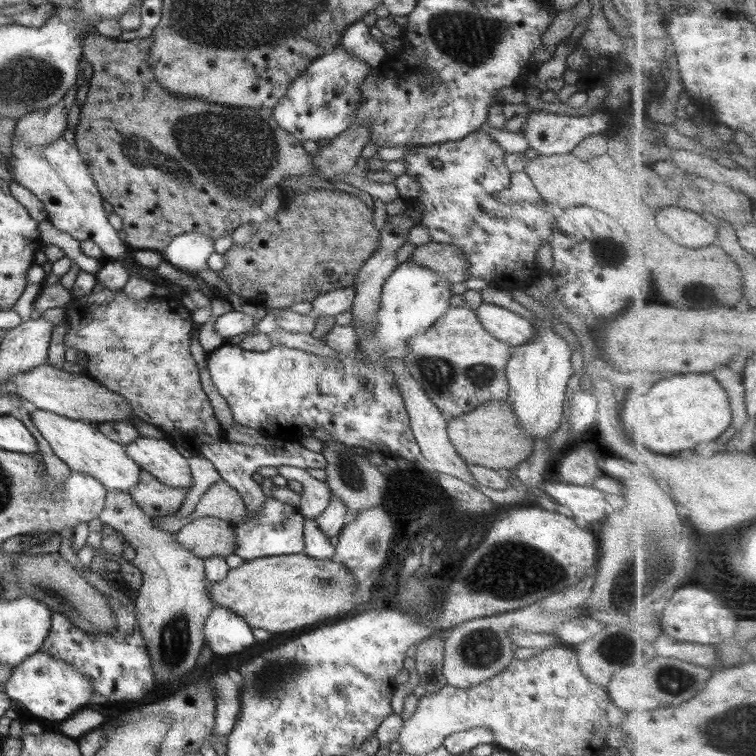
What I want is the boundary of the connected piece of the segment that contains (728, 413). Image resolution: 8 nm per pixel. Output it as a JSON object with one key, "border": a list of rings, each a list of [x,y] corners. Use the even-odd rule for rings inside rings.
{"border":[[[704,372],[704,373],[686,373],[686,374],[678,374],[678,376],[674,376],[674,378],[666,377],[666,380],[652,380],[652,382],[648,382],[648,384],[654,384],[654,388],[652,390],[647,390],[646,394],[642,392],[630,393],[626,396],[625,400],[622,404],[622,412],[619,412],[620,420],[622,421],[622,425],[624,425],[624,431],[626,431],[626,435],[630,436],[630,442],[636,445],[646,445],[646,447],[650,448],[654,452],[663,455],[677,455],[682,452],[682,450],[690,450],[694,448],[698,448],[702,442],[714,442],[718,440],[730,426],[733,425],[734,422],[734,409],[730,400],[730,393],[726,390],[726,387],[722,385],[720,381],[718,381],[718,377],[714,375],[714,372]]]}

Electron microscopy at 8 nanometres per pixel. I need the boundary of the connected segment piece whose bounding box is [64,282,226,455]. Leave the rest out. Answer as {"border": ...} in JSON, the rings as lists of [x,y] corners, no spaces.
{"border":[[[96,282],[94,290],[82,298],[72,298],[64,308],[67,334],[66,348],[74,347],[84,352],[84,372],[92,379],[120,394],[130,402],[134,418],[154,424],[174,445],[180,444],[192,455],[200,454],[200,446],[214,444],[226,438],[225,430],[214,414],[214,409],[200,382],[196,362],[190,353],[194,322],[191,313],[172,297],[148,297],[132,300],[121,290],[106,290]]]}

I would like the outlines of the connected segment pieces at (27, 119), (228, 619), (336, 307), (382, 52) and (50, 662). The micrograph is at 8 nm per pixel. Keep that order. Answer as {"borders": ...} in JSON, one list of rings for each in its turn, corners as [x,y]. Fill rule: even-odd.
{"borders":[[[[62,101],[46,110],[24,114],[17,120],[14,134],[28,145],[50,145],[54,139],[62,138],[68,127],[69,112],[64,105]]],[[[215,607],[210,612],[206,623],[204,623],[205,644],[214,655],[232,656],[232,654],[242,654],[257,643],[254,635],[252,635],[252,630],[253,628],[233,611],[227,610],[225,607]]],[[[354,284],[346,287],[338,287],[326,293],[320,293],[311,302],[313,307],[310,314],[314,318],[319,318],[320,316],[335,317],[340,312],[351,308],[354,294],[356,294]]],[[[362,20],[350,24],[344,30],[340,43],[347,54],[372,68],[383,66],[389,56],[384,47],[370,35],[370,28]]],[[[38,651],[13,668],[12,676],[5,683],[4,692],[11,701],[16,702],[18,709],[26,710],[36,720],[63,721],[84,706],[88,706],[90,697],[94,695],[89,679],[79,674],[73,667],[62,658]]]]}

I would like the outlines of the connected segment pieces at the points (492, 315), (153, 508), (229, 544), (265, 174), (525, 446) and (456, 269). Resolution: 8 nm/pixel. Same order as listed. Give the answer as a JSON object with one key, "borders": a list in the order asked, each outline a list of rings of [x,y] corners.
{"borders":[[[[482,302],[475,311],[482,327],[494,336],[493,338],[511,348],[523,346],[535,338],[534,324],[504,307]]],[[[142,470],[138,484],[132,486],[128,492],[134,502],[149,517],[162,516],[162,514],[172,514],[182,506],[182,502],[186,500],[186,494],[192,485],[188,487],[170,487],[162,484],[152,474]]],[[[217,517],[198,518],[175,534],[177,542],[195,556],[208,558],[233,554],[235,535],[230,522]]],[[[99,32],[82,37],[82,53],[89,67],[91,75],[90,90],[86,101],[81,108],[80,120],[75,128],[74,140],[76,146],[88,165],[93,175],[94,182],[104,201],[108,201],[113,207],[113,212],[122,218],[121,230],[126,233],[125,242],[129,246],[138,249],[163,251],[173,238],[188,232],[202,232],[212,240],[218,240],[226,236],[228,232],[233,233],[240,224],[260,223],[265,218],[262,210],[262,202],[267,196],[270,188],[280,187],[288,176],[301,176],[302,174],[317,174],[318,170],[312,164],[312,158],[307,150],[304,150],[301,142],[292,134],[278,125],[273,118],[272,109],[244,108],[228,105],[218,105],[205,102],[201,99],[182,98],[165,92],[154,80],[154,74],[149,68],[149,52],[154,38],[151,36],[130,41],[117,41],[114,38],[101,35]]],[[[506,400],[486,402],[459,417],[449,418],[447,435],[456,452],[467,464],[486,466],[494,470],[513,470],[533,452],[534,436],[526,434],[518,426],[518,418]]],[[[440,242],[416,245],[409,257],[410,262],[416,262],[418,266],[426,266],[446,278],[451,284],[464,282],[468,278],[468,262],[460,248],[452,244],[440,244]]]]}

